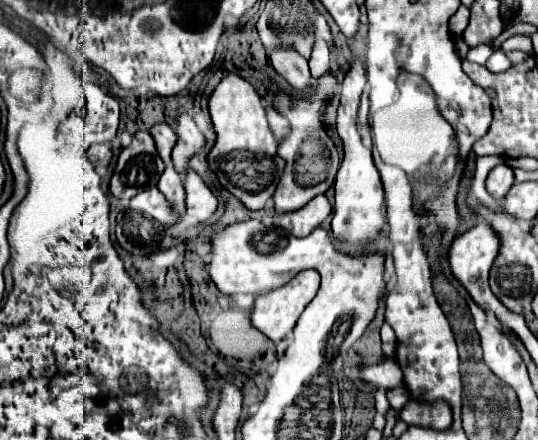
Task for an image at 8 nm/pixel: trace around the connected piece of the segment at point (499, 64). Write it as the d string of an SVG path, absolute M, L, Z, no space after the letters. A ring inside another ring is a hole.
M493 52L493 54L489 56L487 64L485 64L485 68L487 68L489 72L495 72L495 74L505 72L509 66L511 66L511 62L509 62L509 58L507 58L503 52Z

